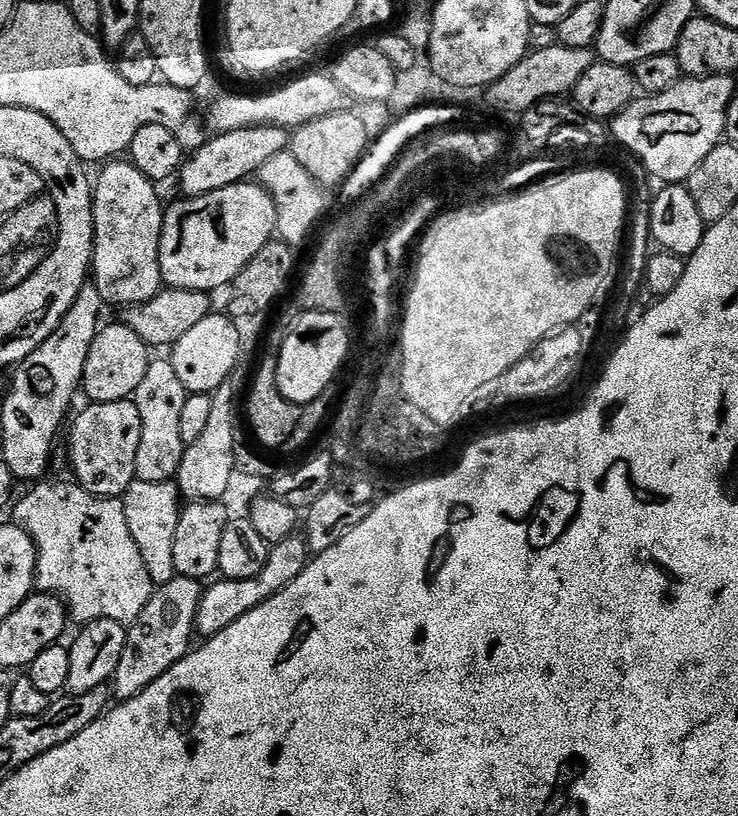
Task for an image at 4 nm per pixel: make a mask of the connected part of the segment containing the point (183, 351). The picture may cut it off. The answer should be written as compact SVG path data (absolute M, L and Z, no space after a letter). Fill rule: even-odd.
M213 314L202 318L198 326L190 329L183 338L171 345L170 359L178 379L189 394L211 394L221 388L236 364L241 363L240 332L237 321L227 315Z

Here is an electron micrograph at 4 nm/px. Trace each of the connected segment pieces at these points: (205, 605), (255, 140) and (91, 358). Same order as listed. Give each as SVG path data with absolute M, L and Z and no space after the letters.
M293 534L287 536L282 542L271 545L268 549L265 566L262 567L261 573L256 574L254 578L246 578L245 581L220 578L212 582L217 582L217 584L209 583L200 593L195 631L199 635L201 632L201 637L204 638L218 634L222 630L226 630L226 626L234 626L234 622L238 622L238 618L242 618L242 614L250 614L250 610L254 610L254 606L262 606L262 602L274 598L274 594L278 594L283 588L290 586L290 582L294 582L294 578L298 578L298 574L302 574L302 570L310 559L307 543L301 537L299 540L298 537L299 535Z
M267 124L261 128L243 128L230 130L213 135L205 139L203 146L197 148L180 165L178 181L185 197L205 196L214 190L222 190L231 184L242 184L249 179L251 174L259 173L270 158L285 151L290 144L290 132L287 128L279 128Z
M113 322L112 325L101 327L100 331L97 332L94 338L94 346L90 346L90 355L86 358L86 370L84 371L84 379L82 381L82 392L83 395L88 395L87 398L93 404L101 404L102 402L118 402L119 400L126 400L135 397L136 391L138 390L138 385L142 382L142 378L146 378L146 370L148 369L150 363L150 346L142 338L138 338L138 334L134 334L134 330L127 328L125 324L119 322Z

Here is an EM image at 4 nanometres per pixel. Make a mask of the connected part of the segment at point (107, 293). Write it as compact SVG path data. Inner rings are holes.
M108 162L99 169L99 172L100 177L97 180L95 177L92 189L92 225L94 226L94 234L92 235L91 283L95 284L98 294L102 294L105 305L120 304L119 306L135 306L145 304L147 300L154 299L162 290L160 278L160 235L162 234L162 226L164 225L165 205L160 205L160 196L156 193L157 185L153 181L148 180L146 174L142 174L142 170L135 168L131 162Z

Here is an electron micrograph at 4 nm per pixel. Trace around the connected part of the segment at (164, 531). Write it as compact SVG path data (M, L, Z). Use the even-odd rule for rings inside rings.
M135 479L125 490L122 499L126 510L126 526L130 526L130 534L142 554L142 562L146 562L146 570L150 570L153 585L170 583L177 575L174 566L174 534L178 531L182 511L179 488L172 480L142 482Z

